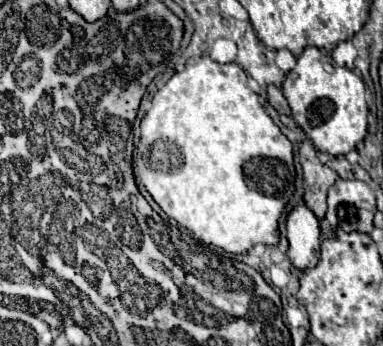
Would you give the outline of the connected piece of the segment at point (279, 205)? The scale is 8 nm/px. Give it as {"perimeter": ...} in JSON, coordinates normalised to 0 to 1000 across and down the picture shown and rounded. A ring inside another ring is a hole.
{"perimeter":[[[527,159],[522,171],[501,176],[486,188],[480,205],[454,211],[449,228],[402,275],[397,286],[397,309],[386,321],[386,332],[376,332],[371,361],[366,361],[371,384],[366,384],[366,408],[355,419],[355,471],[360,471],[360,506],[366,523],[376,529],[381,552],[397,564],[397,575],[418,592],[418,604],[460,633],[475,656],[486,656],[517,697],[538,702],[538,708],[559,708],[585,720],[590,731],[642,731],[648,720],[658,720],[663,708],[684,702],[684,708],[721,708],[726,702],[726,633],[747,598],[747,587],[762,575],[768,564],[768,517],[773,517],[773,494],[768,494],[768,448],[762,448],[762,413],[752,408],[752,396],[726,373],[726,361],[705,344],[705,332],[689,321],[689,309],[679,303],[674,275],[648,251],[648,223],[637,211],[637,199],[616,182],[590,182],[574,188],[564,176],[548,171],[548,159]]]}

